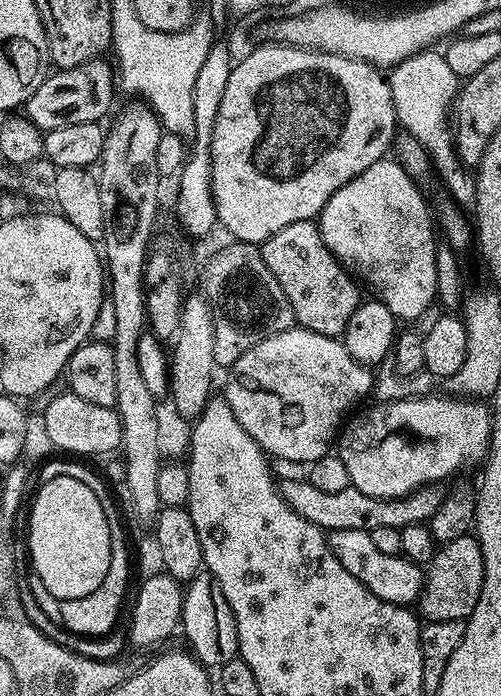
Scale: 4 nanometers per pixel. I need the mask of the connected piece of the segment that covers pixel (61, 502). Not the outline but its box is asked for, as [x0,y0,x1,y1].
[26,477,111,602]

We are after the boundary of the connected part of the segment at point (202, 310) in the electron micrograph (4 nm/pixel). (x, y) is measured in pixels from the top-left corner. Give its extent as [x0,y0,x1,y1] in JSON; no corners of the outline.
[169,293,216,421]

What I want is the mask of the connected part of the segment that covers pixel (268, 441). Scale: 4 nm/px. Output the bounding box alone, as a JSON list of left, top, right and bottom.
[222,326,374,466]

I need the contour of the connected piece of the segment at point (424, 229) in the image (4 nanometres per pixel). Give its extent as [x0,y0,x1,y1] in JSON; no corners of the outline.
[318,158,438,321]

